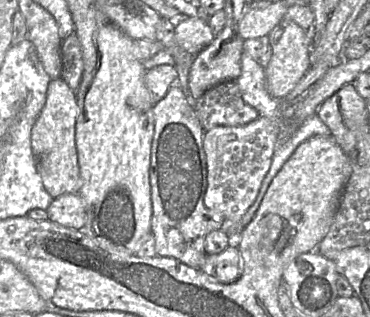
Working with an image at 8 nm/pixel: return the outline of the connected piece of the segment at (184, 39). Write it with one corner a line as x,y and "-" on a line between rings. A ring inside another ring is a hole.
180,18
176,23
177,44
193,55
198,55
214,39
208,20
200,18

